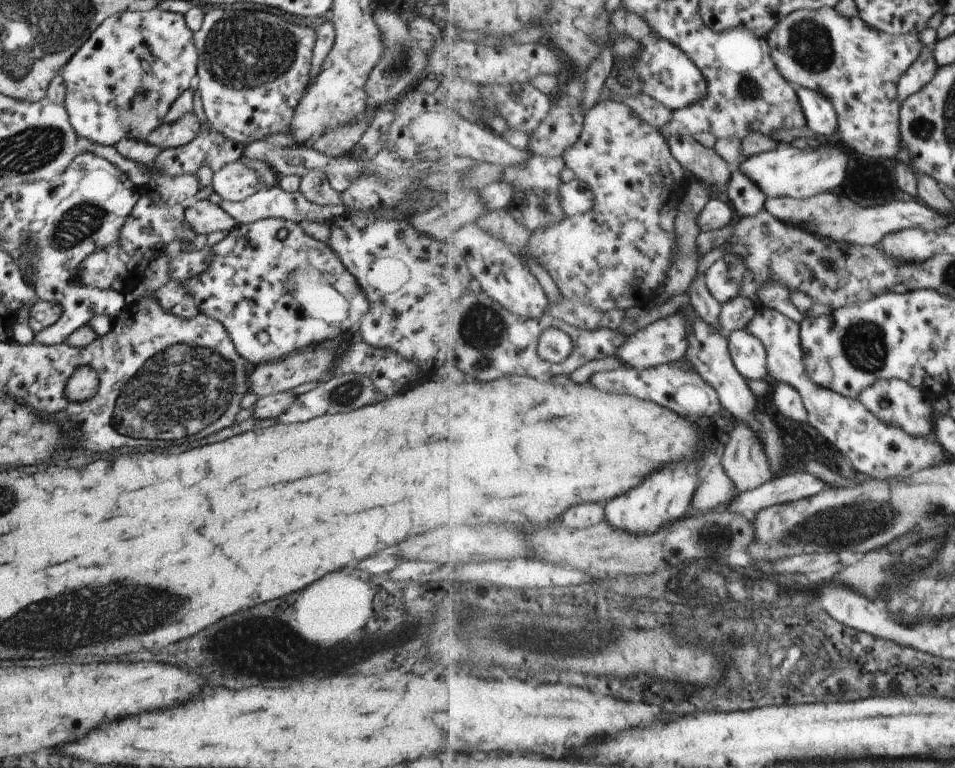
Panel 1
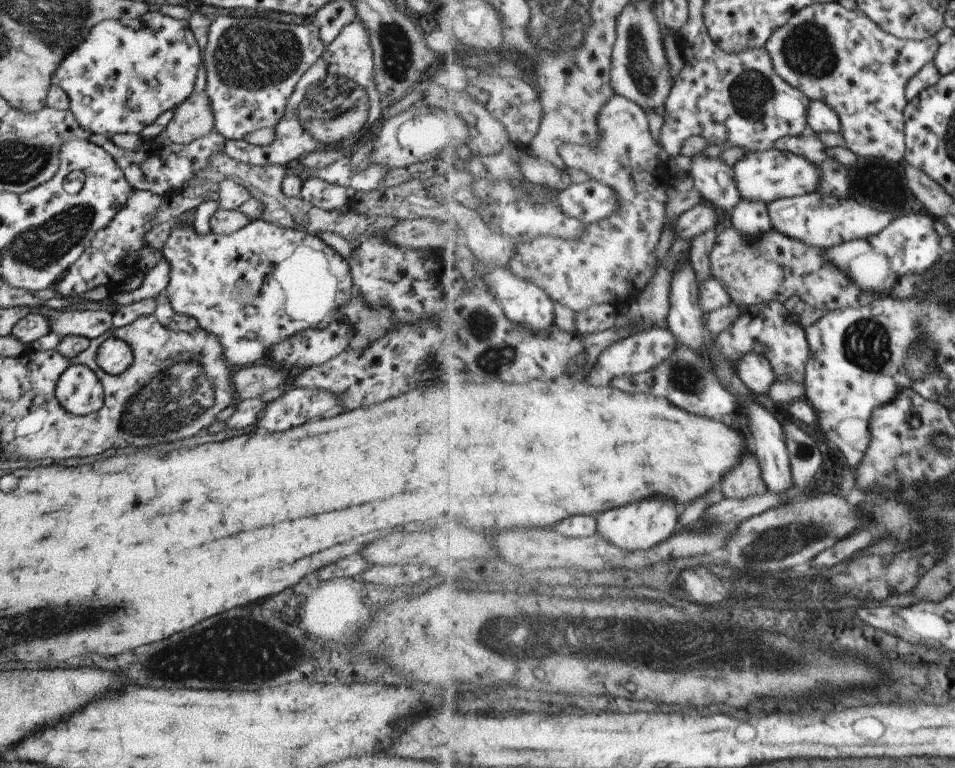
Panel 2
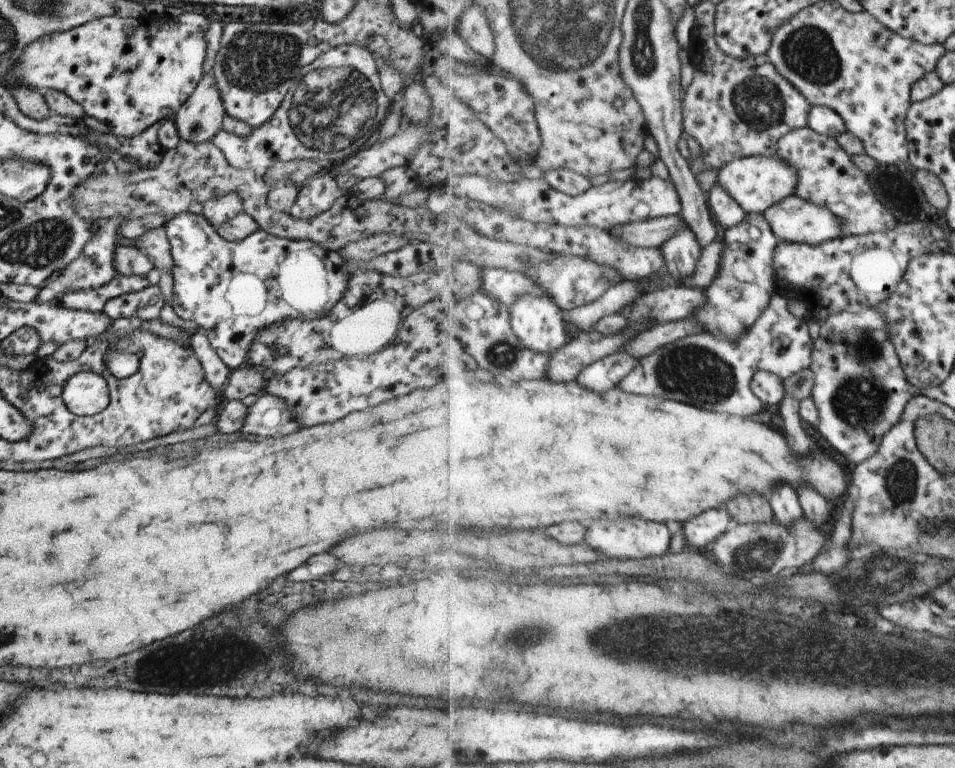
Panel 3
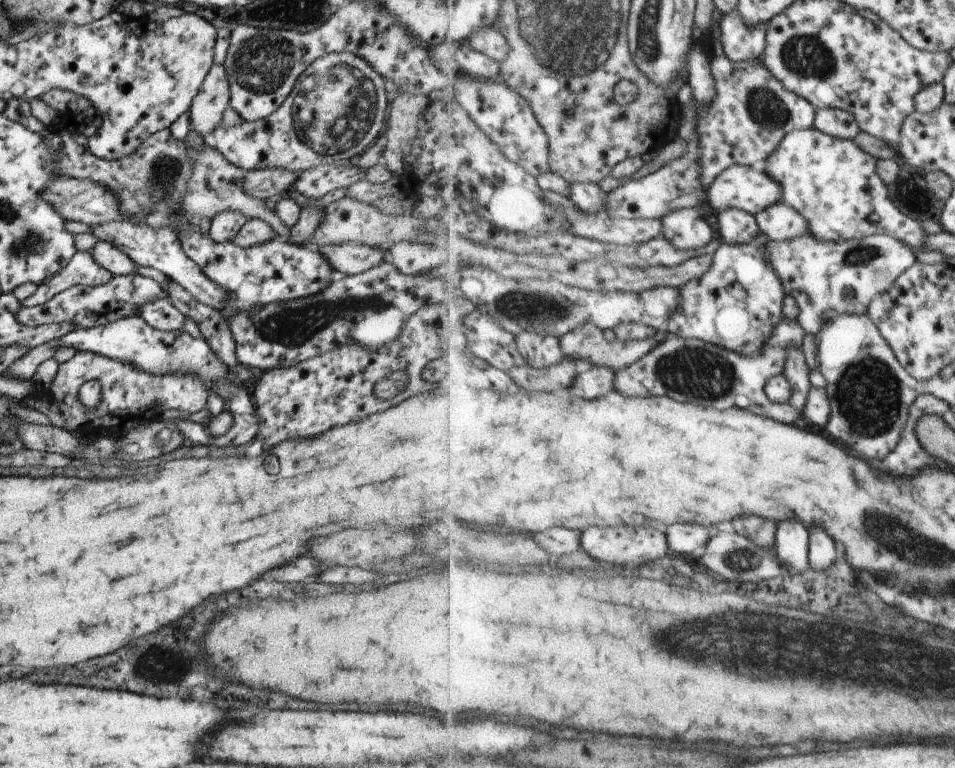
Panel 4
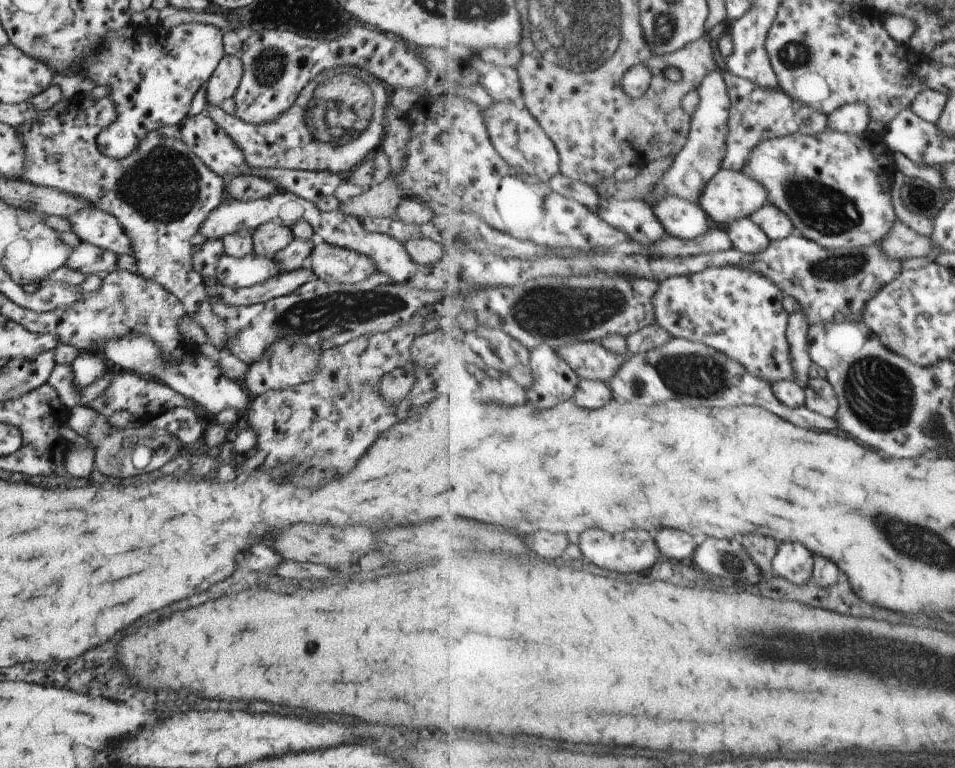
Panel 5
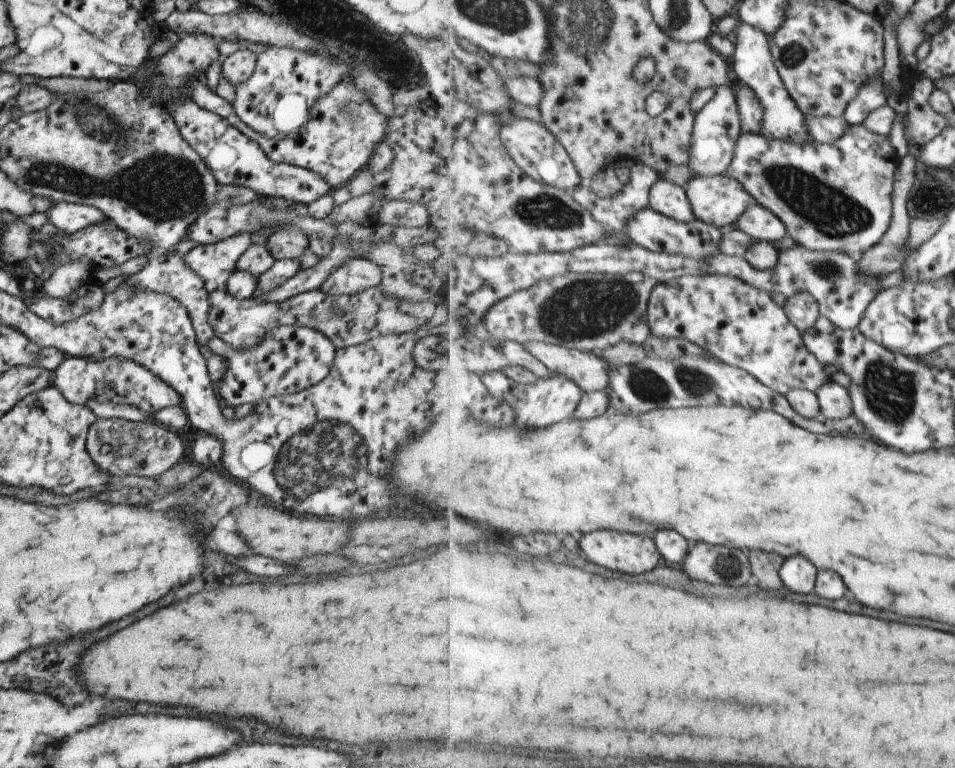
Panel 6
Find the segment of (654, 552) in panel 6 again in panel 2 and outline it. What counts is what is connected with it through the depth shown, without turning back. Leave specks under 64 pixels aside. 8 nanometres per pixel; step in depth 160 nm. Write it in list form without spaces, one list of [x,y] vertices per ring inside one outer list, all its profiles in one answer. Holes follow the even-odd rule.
[[[653,498],[637,504],[629,504],[597,518],[598,533],[611,544],[617,545],[631,553],[635,551],[651,551],[667,540],[680,529],[679,514],[671,500]]]

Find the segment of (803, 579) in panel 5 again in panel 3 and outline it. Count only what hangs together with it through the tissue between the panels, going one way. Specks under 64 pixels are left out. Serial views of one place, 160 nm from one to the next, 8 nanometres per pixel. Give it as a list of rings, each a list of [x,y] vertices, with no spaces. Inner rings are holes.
[[[775,486],[768,495],[771,507],[779,524],[791,526],[797,520],[804,518],[804,510],[799,502],[800,496],[797,496],[797,490],[791,486]]]

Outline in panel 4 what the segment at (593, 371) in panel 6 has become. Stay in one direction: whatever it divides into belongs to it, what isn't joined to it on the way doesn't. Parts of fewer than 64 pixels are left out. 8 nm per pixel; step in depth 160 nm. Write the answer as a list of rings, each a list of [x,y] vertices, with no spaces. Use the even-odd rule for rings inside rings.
[[[587,323],[581,328],[576,328],[569,334],[561,337],[560,343],[565,356],[570,357],[571,359],[586,360],[598,367],[610,368],[616,373],[617,371],[631,366],[631,364],[637,362],[637,360],[641,360],[644,356],[647,356],[647,354],[649,354],[661,340],[665,340],[667,336],[667,332],[658,332],[655,337],[645,340],[627,342],[615,340],[614,342],[607,342],[605,336],[603,336],[603,329],[600,329],[598,326],[594,326],[591,323]]]

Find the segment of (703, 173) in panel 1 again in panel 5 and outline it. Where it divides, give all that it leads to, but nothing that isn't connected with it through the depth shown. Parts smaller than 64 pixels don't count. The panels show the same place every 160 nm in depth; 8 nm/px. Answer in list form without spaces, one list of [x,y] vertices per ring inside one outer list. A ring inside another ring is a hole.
[[[749,217],[732,222],[727,230],[734,246],[741,252],[756,255],[765,252],[771,246],[771,240],[766,232]]]

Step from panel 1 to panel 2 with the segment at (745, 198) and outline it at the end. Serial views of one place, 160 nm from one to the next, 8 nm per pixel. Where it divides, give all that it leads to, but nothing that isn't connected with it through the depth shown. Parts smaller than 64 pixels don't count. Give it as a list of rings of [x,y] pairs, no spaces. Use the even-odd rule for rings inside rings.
[[[741,199],[737,208],[734,208],[730,220],[733,228],[749,236],[749,241],[755,241],[755,237],[760,235],[767,236],[774,228],[768,205],[761,201]]]

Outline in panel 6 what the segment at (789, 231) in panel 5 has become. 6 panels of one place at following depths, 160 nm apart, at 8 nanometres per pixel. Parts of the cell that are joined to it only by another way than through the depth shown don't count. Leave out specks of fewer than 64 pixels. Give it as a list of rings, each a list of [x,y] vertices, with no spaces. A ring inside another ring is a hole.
[[[757,202],[748,206],[736,227],[757,241],[772,243],[789,236],[786,224],[771,209]]]

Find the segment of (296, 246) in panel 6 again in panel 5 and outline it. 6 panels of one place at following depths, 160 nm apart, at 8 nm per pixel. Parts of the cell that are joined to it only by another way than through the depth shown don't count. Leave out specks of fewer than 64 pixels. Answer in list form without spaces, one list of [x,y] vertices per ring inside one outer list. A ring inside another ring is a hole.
[[[263,223],[252,231],[252,250],[259,257],[271,259],[293,238],[290,227],[277,223]]]

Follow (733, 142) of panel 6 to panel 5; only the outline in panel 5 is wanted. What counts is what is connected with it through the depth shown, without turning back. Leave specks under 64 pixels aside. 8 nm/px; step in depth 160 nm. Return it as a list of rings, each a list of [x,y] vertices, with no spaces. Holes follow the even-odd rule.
[[[715,71],[705,77],[697,88],[699,104],[692,114],[692,126],[688,143],[684,150],[673,160],[671,168],[663,174],[654,189],[647,195],[651,206],[664,196],[675,195],[698,202],[707,183],[721,170],[728,153],[729,119],[732,100],[728,91],[723,71]]]

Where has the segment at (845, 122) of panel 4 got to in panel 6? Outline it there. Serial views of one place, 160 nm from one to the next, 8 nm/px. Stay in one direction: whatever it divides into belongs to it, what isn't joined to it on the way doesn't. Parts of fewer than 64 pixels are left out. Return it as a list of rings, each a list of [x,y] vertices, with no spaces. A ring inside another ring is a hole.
[[[873,78],[861,88],[856,100],[852,100],[846,110],[845,118],[850,122],[850,126],[863,125],[873,112],[886,105],[888,98],[881,86],[881,80]]]

